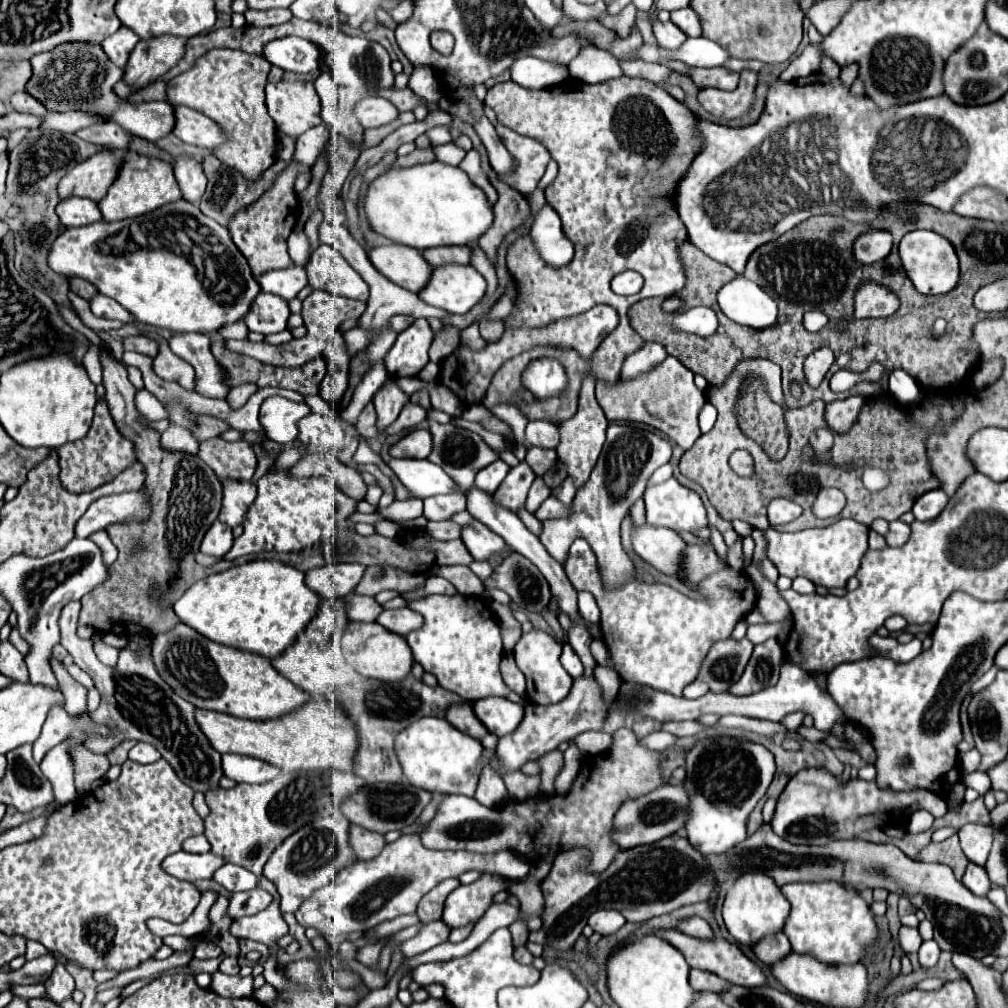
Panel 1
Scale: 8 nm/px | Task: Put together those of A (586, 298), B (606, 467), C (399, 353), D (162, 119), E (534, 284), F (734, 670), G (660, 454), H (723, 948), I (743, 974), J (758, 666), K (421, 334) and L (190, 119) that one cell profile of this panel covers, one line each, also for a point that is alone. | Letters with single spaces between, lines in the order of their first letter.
A E
B G
C K
D
F
H I
J
L

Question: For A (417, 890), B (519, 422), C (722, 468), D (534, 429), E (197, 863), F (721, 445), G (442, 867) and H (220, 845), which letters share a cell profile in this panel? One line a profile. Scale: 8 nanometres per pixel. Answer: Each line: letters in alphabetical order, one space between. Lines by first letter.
A G
B
C F
D
E
H

